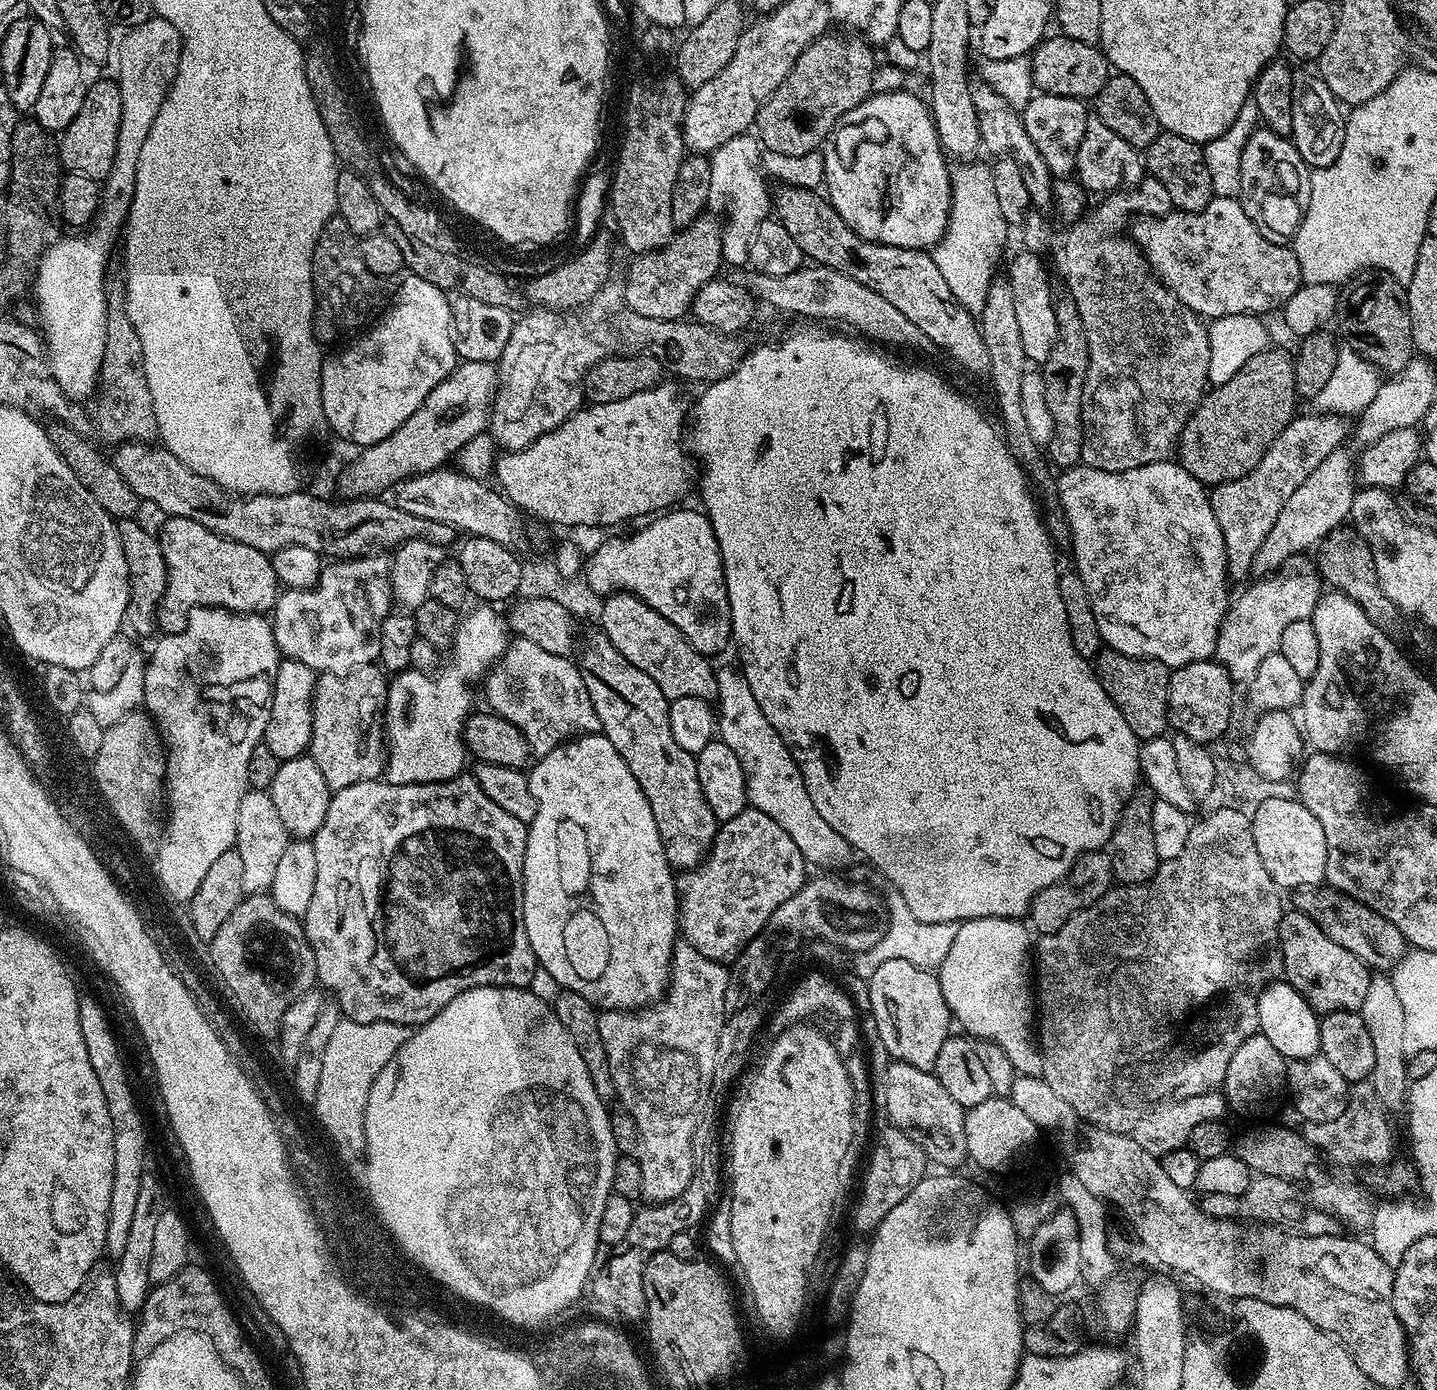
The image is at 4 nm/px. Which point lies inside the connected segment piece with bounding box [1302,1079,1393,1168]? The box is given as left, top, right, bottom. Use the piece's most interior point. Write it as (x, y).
(1360, 1135)

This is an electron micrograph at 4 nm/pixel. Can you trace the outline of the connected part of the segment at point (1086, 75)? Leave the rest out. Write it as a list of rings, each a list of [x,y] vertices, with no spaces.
[[[1063,34],[1049,35],[1036,45],[1030,56],[1033,85],[1049,96],[1073,96],[1088,102],[1106,86],[1110,65],[1103,51],[1095,44],[1078,42]]]

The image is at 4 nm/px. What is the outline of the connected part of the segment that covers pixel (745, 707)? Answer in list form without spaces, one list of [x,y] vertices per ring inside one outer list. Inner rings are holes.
[[[722,666],[716,668],[716,698],[715,703],[718,705],[718,736],[719,739],[726,742],[726,746],[730,746],[730,750],[734,750],[734,754],[738,754],[738,762],[742,762],[742,770],[746,774],[746,790],[748,791],[748,803],[753,808],[757,808],[762,814],[768,815],[770,818],[774,818],[774,822],[778,822],[778,826],[782,826],[782,830],[786,830],[786,834],[790,834],[790,838],[794,838],[794,846],[798,846],[798,850],[802,850],[805,861],[809,865],[822,864],[823,869],[826,870],[840,870],[844,863],[847,862],[851,856],[854,856],[854,849],[846,842],[846,838],[842,838],[842,834],[838,834],[834,830],[834,826],[829,826],[826,823],[826,818],[822,818],[822,814],[818,814],[818,810],[814,810],[814,802],[810,802],[810,794],[806,794],[806,786],[804,785],[804,779],[802,774],[798,770],[798,766],[794,762],[791,751],[787,744],[784,743],[784,739],[777,734],[770,726],[770,722],[766,722],[766,714],[762,714],[762,706],[758,706],[758,698],[754,698],[754,690],[750,690],[750,682],[746,682],[743,671],[739,667],[733,666],[733,668],[722,668]]]

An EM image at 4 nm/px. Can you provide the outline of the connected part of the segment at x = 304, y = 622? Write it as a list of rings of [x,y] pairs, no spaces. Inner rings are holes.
[[[387,555],[336,558],[325,563],[316,585],[312,588],[284,588],[276,597],[276,606],[270,613],[272,633],[281,657],[302,662],[317,674],[346,674],[358,666],[377,663],[382,650],[382,622],[393,607],[392,561]]]

